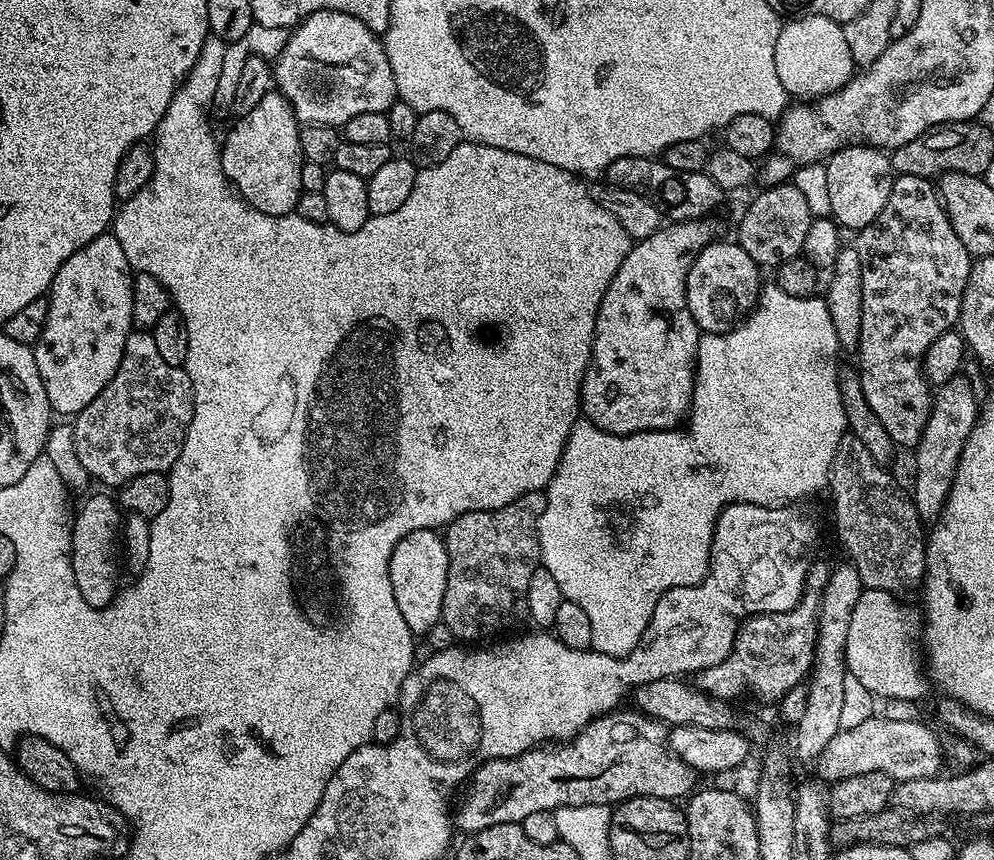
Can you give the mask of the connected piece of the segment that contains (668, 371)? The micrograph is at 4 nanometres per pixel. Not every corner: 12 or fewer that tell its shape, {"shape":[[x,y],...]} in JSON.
{"shape":[[668,222],[596,315],[583,415],[613,436],[687,421],[702,335],[688,267],[718,234]]}

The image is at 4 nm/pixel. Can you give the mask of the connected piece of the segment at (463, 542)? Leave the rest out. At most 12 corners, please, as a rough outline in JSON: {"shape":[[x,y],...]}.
{"shape":[[531,492],[447,525],[442,622],[487,641],[527,617]]}

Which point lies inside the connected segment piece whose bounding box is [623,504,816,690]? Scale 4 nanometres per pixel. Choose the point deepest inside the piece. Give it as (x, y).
(761, 557)

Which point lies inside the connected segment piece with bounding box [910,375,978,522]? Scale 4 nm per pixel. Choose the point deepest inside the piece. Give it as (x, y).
(954, 412)

